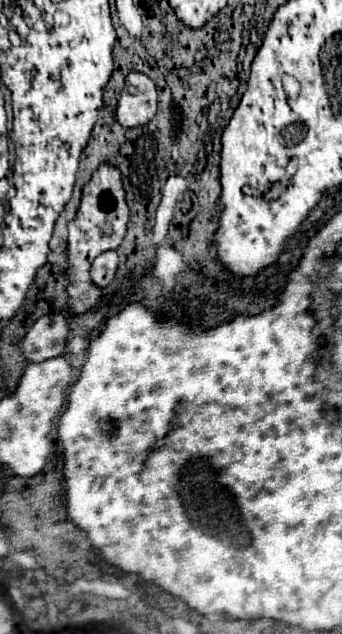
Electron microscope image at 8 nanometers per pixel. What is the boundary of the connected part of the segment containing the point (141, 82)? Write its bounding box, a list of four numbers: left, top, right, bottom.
[115,73,157,127]

